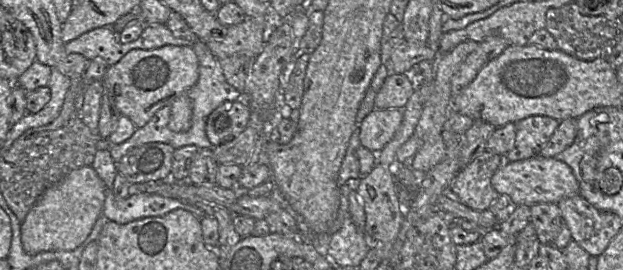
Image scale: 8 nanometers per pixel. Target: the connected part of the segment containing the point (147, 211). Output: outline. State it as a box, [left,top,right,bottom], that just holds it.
[102,188,206,224]

